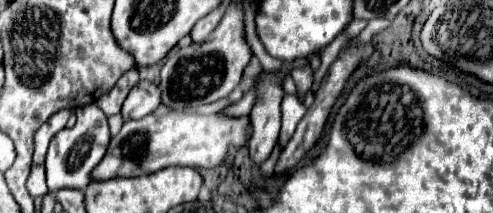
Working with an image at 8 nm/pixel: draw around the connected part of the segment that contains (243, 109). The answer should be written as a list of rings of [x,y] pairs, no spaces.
[[[250,88],[250,92],[248,92],[240,102],[224,108],[222,114],[226,114],[226,116],[232,116],[232,114],[234,114],[234,116],[248,116],[252,104],[254,104],[254,88]]]

